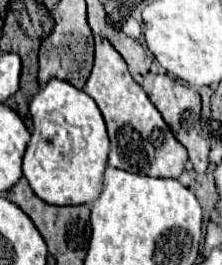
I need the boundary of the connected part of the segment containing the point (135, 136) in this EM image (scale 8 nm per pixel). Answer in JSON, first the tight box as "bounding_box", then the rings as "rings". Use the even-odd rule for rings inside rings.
{"bounding_box":[83,35,187,179],"rings":[[[99,35],[95,37],[95,65],[83,91],[95,99],[97,107],[105,117],[111,139],[111,167],[149,177],[177,179],[183,173],[187,163],[187,149],[173,137],[169,125],[163,121],[157,107],[149,101],[147,93],[133,81],[123,57],[107,39]]]}

